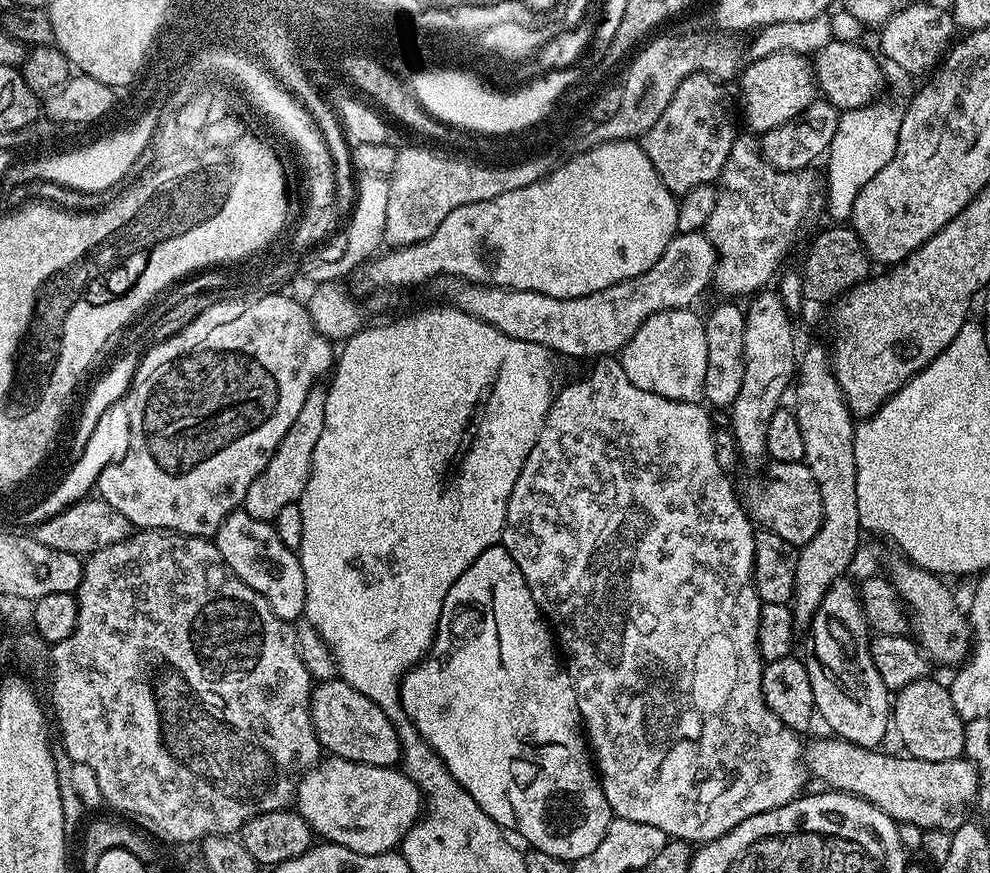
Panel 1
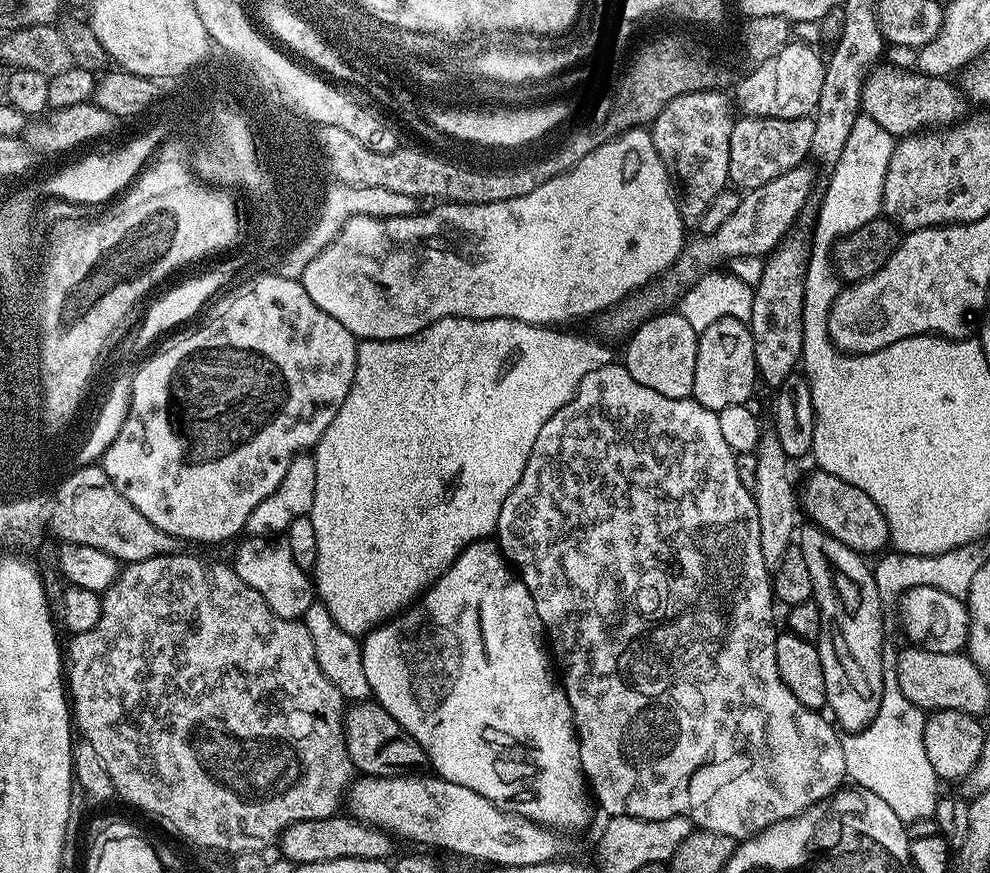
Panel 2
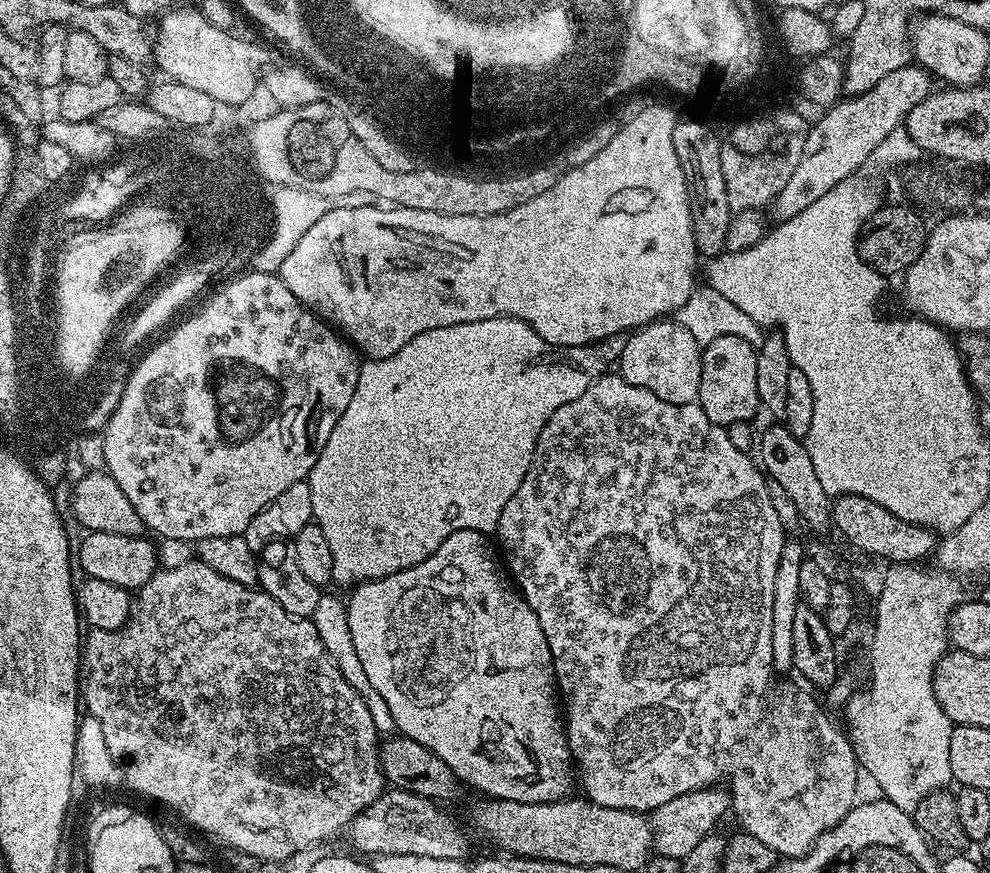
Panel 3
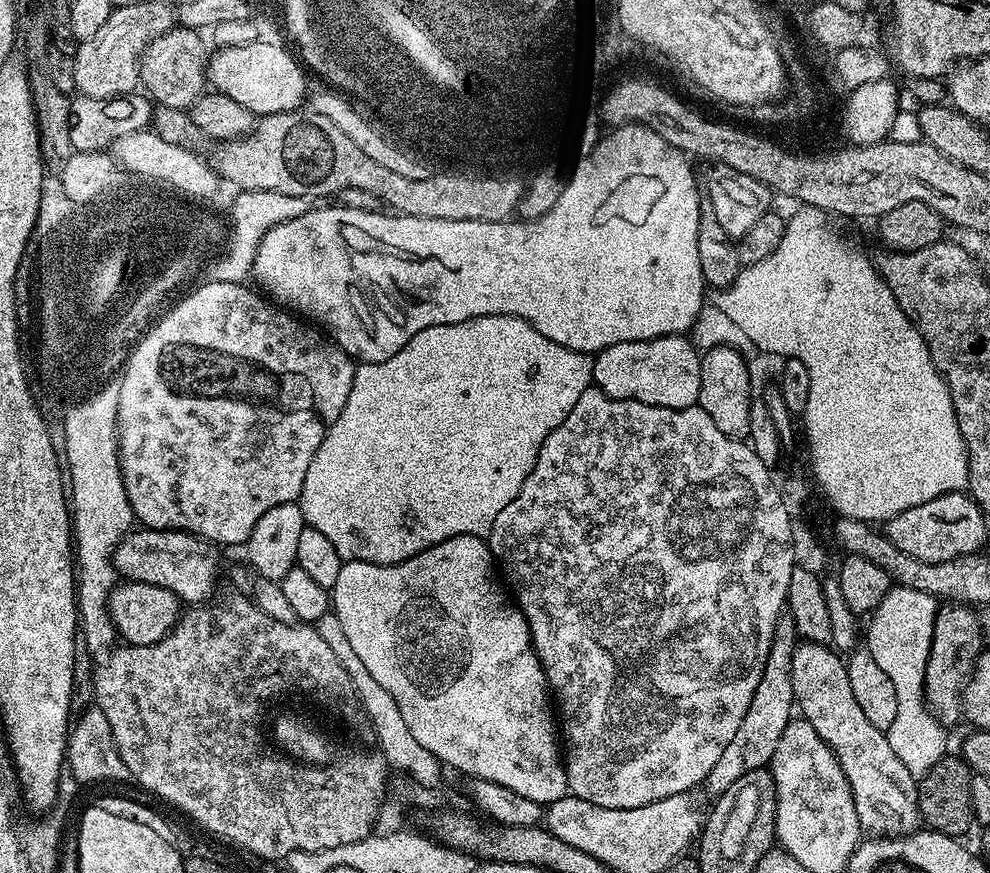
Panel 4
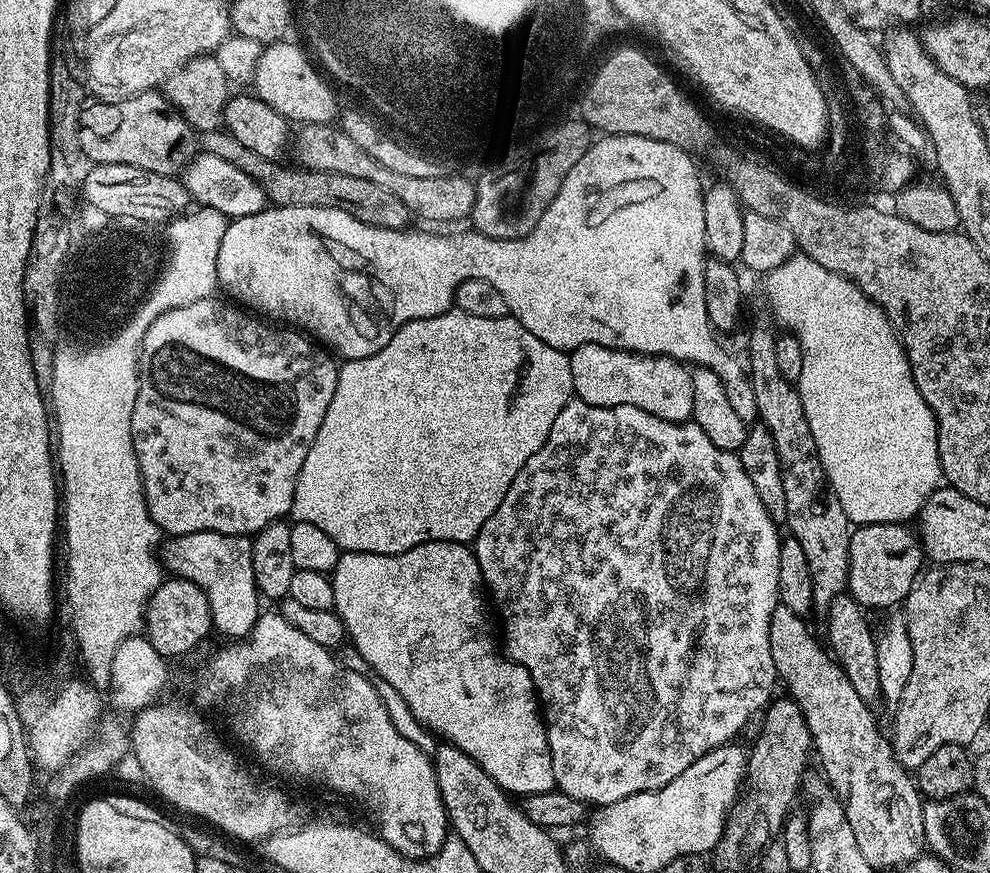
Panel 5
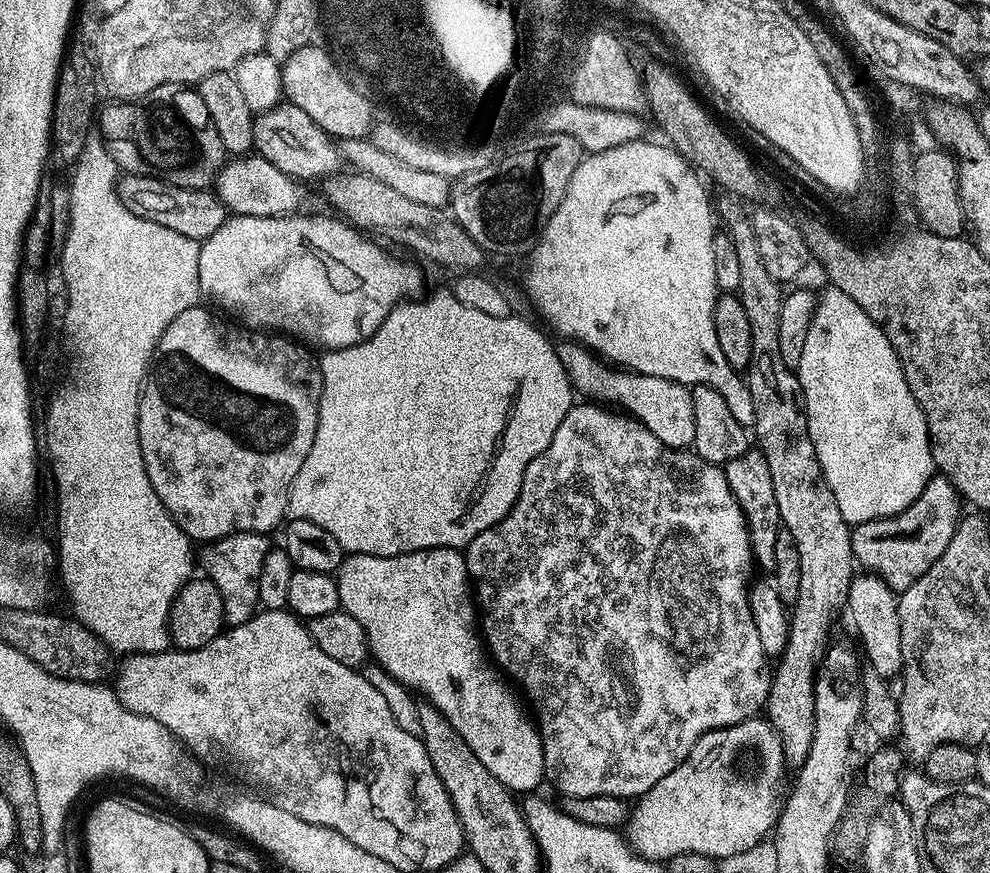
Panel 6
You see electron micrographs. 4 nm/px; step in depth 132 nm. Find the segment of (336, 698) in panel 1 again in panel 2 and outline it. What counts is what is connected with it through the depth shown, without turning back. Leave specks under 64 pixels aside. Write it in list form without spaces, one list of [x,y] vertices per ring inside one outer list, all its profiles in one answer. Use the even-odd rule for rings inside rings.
[[[356,702],[345,711],[344,741],[353,769],[365,776],[414,776],[423,769],[420,767],[428,764],[422,746],[375,702]]]

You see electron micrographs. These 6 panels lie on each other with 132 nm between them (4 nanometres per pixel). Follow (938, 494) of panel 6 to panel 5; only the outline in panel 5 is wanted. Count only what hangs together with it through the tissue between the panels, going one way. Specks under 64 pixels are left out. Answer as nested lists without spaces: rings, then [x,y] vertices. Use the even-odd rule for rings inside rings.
[[[866,524],[851,533],[847,591],[866,610],[903,605],[921,575],[922,549],[904,524]]]

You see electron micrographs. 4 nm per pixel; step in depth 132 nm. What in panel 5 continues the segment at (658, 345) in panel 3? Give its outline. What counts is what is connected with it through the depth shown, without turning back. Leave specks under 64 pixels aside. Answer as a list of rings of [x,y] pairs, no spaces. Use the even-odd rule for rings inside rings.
[[[587,344],[571,349],[572,372],[575,374],[575,395],[587,404],[613,408],[634,406],[663,420],[688,422],[693,419],[693,369],[673,356],[645,356],[643,352],[622,352],[619,348],[597,348]]]

